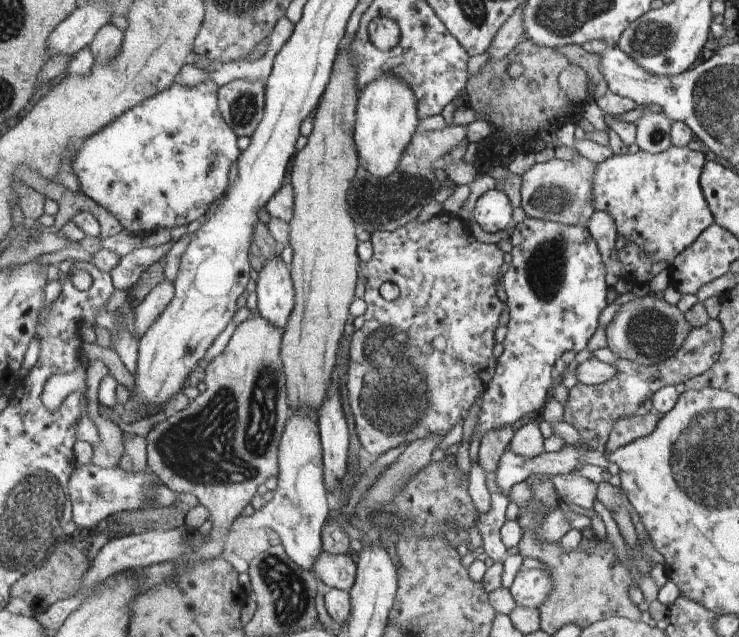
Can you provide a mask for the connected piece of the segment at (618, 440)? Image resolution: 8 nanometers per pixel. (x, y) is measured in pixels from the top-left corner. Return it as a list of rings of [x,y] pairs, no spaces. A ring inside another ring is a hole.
[[[644,411],[630,417],[623,417],[611,432],[611,440],[608,440],[606,446],[608,452],[615,452],[638,438],[649,436],[657,428],[660,420],[653,412]]]

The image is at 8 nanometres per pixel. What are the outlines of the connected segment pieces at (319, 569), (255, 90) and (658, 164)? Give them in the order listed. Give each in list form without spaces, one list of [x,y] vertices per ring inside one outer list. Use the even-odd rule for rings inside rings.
[[[323,550],[313,563],[313,572],[323,584],[348,592],[356,581],[357,571],[357,559],[351,553],[334,555]]]
[[[233,79],[220,87],[218,105],[221,114],[237,136],[251,138],[258,130],[266,107],[266,84],[265,80]]]
[[[673,144],[659,154],[640,149],[634,154],[613,155],[598,166],[594,178],[594,206],[597,211],[609,211],[615,217],[619,234],[638,244],[651,257],[653,264],[663,262],[668,268],[715,223],[700,181],[708,161],[707,151],[693,151]]]

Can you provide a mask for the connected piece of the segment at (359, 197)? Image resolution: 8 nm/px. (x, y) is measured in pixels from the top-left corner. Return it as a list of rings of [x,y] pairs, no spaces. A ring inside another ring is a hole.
[[[448,125],[444,129],[436,131],[417,130],[414,134],[414,139],[411,141],[409,147],[406,148],[406,154],[399,163],[397,170],[386,177],[373,176],[362,164],[359,167],[358,175],[354,180],[354,188],[350,192],[348,198],[350,204],[350,213],[359,228],[365,230],[368,236],[379,231],[394,231],[401,228],[403,225],[415,221],[415,218],[423,212],[425,206],[429,206],[437,192],[441,190],[443,185],[441,178],[439,178],[438,169],[440,168],[441,158],[445,154],[449,154],[451,150],[455,150],[461,144],[469,144],[467,138],[467,125]]]

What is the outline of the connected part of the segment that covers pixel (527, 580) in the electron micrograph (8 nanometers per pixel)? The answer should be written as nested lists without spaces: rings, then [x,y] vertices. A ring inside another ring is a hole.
[[[549,569],[518,571],[510,588],[516,603],[540,610],[554,591],[552,576]]]

